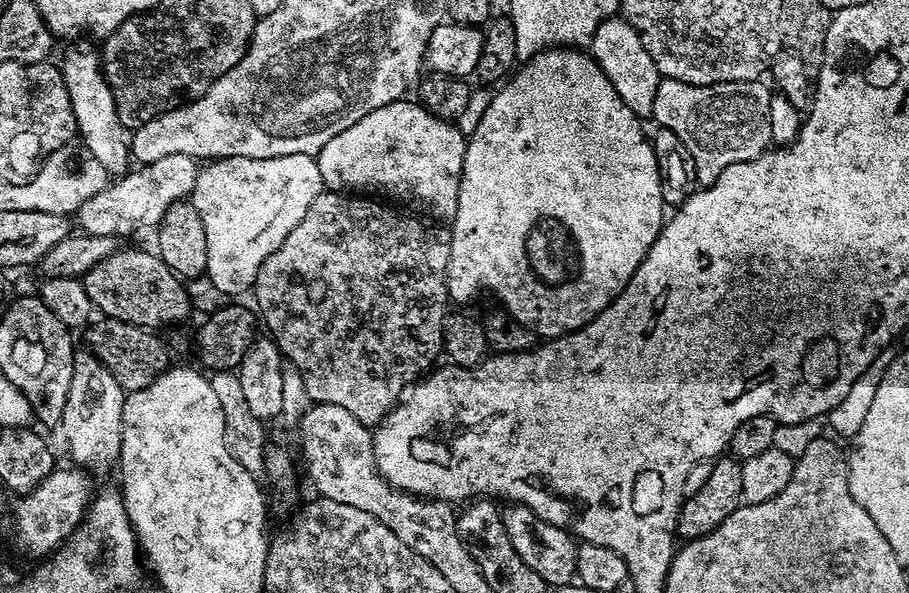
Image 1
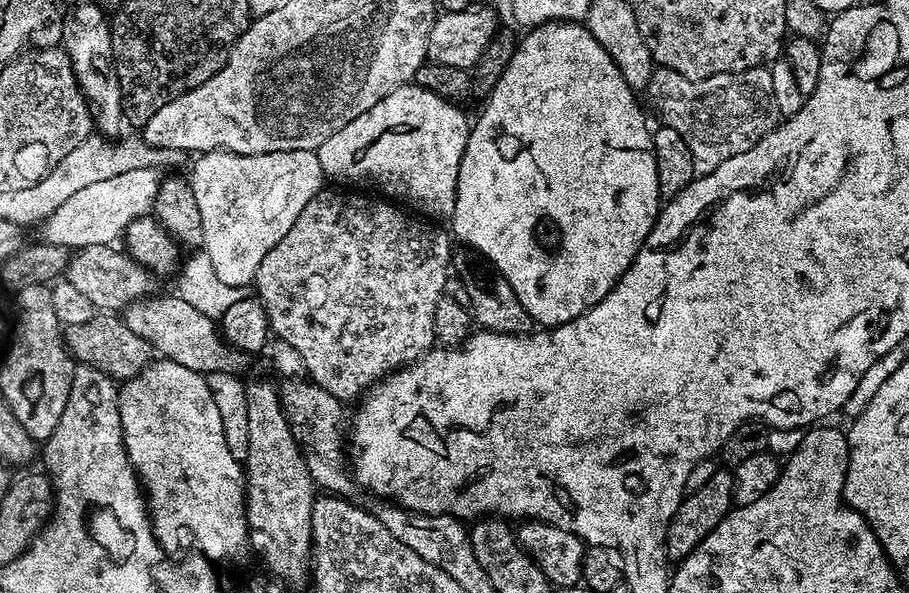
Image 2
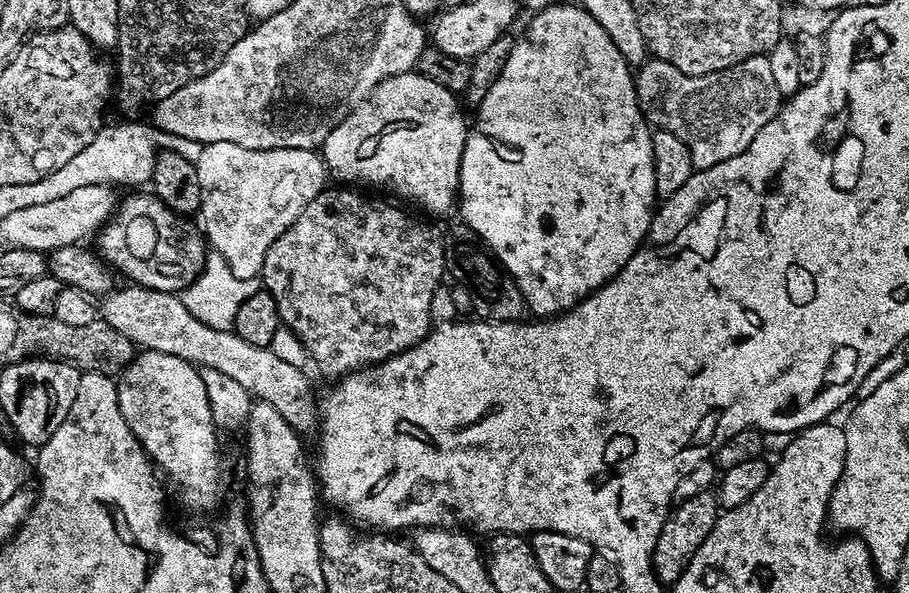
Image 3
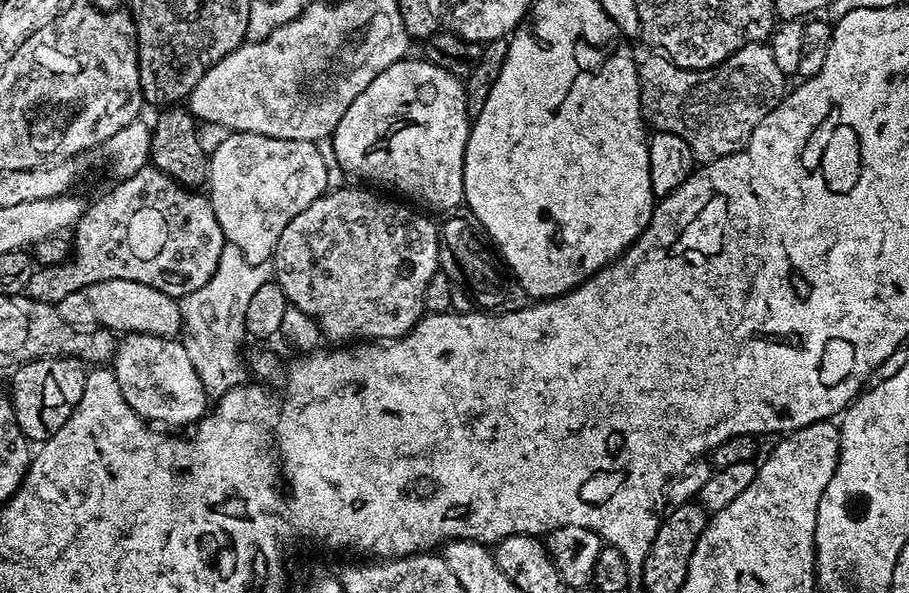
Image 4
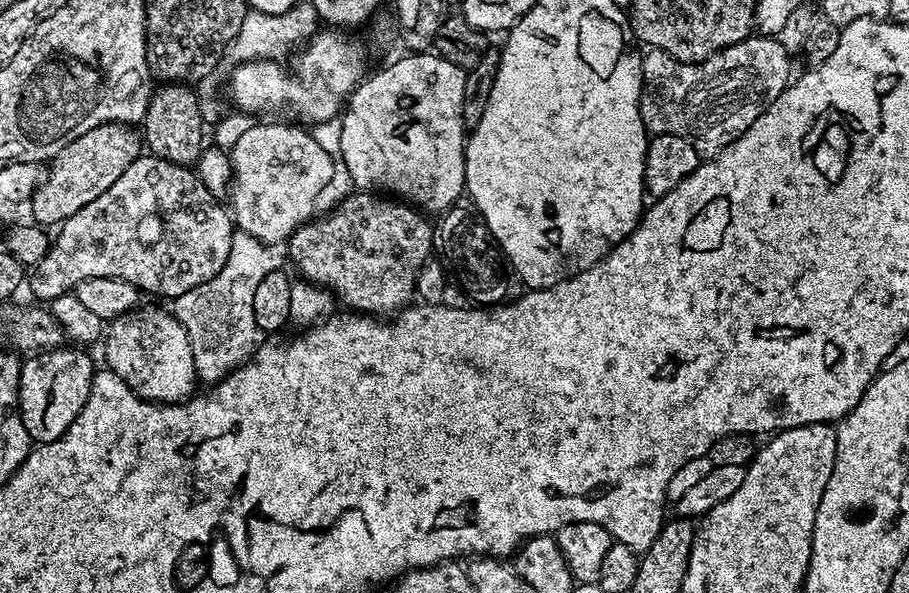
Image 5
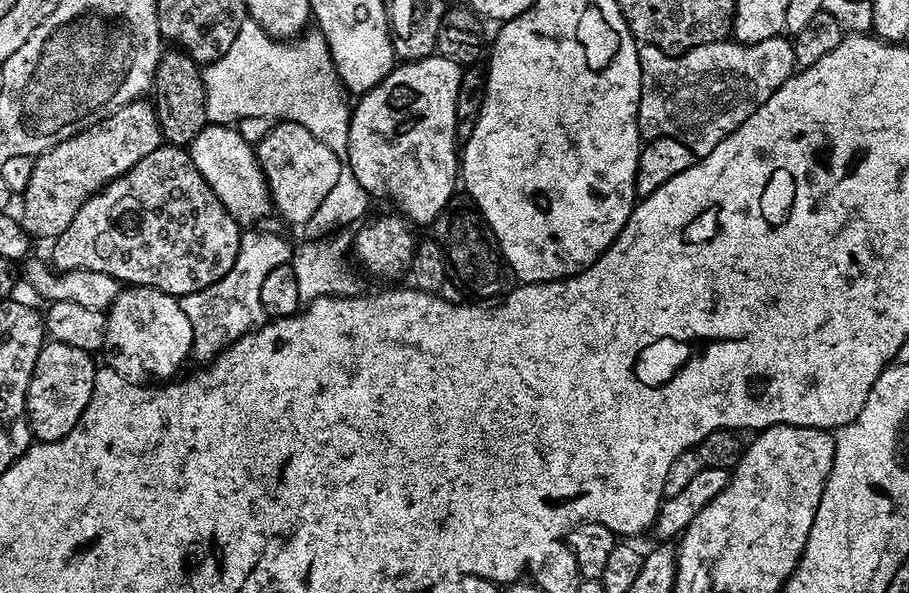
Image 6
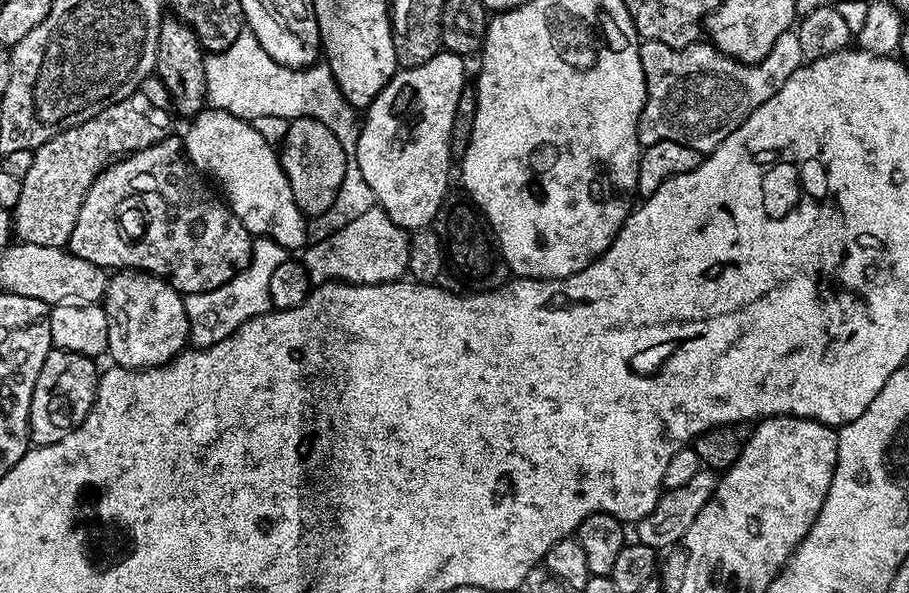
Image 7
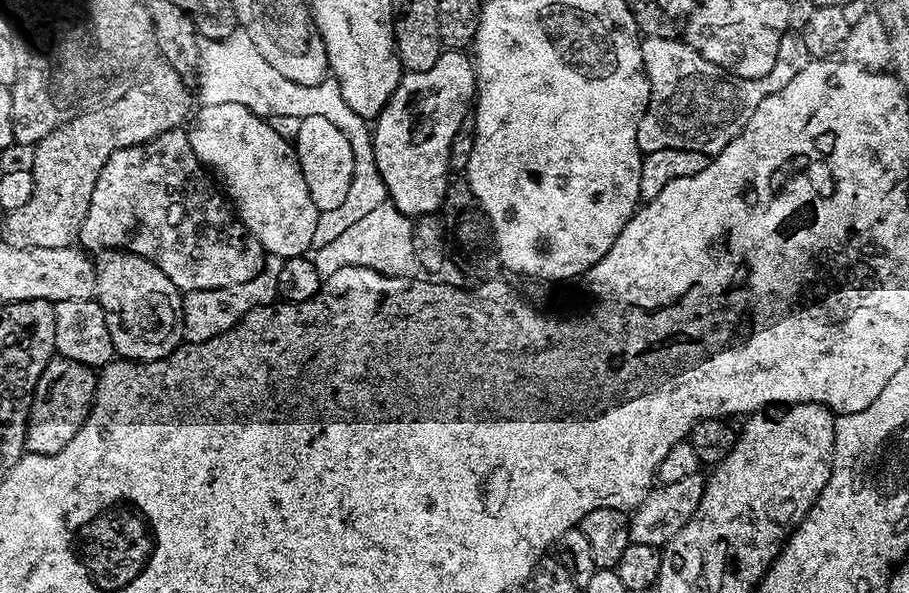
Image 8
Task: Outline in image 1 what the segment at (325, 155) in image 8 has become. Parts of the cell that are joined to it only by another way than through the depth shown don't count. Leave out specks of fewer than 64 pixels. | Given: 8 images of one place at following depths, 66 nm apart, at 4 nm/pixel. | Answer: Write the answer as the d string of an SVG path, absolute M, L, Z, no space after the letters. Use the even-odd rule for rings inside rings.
M286 154L278 158L242 158L241 156L221 156L220 159L205 163L200 168L196 185L190 201L197 208L202 218L203 229L206 230L207 243L207 279L221 294L228 298L236 298L239 292L253 287L258 278L258 270L278 246L306 218L306 210L310 210L310 202L325 191L322 174L318 174L315 156L306 154Z

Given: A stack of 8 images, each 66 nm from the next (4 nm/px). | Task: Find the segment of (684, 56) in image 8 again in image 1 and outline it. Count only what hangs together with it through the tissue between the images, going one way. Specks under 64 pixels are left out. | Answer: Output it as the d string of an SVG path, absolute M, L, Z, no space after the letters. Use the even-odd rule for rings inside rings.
M661 79L658 94L654 96L651 119L682 138L686 150L690 150L690 158L694 158L697 185L718 182L726 166L753 160L768 151L773 143L770 98L774 92L764 83L763 79L758 79L694 86L690 82Z

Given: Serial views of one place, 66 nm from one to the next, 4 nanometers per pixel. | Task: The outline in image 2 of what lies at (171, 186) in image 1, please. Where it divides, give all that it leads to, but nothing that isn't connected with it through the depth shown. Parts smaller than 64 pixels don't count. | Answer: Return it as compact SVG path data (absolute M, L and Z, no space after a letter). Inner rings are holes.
M156 168L126 170L126 174L114 174L114 178L106 178L103 182L86 186L86 190L78 190L78 194L58 206L58 210L42 221L43 243L57 244L69 250L103 244L115 245L128 231L130 222L153 211L162 181L158 173Z

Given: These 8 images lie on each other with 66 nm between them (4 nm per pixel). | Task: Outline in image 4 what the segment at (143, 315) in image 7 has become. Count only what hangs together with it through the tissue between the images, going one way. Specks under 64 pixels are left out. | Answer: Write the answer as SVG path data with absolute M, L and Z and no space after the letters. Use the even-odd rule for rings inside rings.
M129 332L117 343L110 367L116 373L116 381L128 405L153 425L180 430L183 424L195 425L209 407L209 393L204 391L188 349L179 339Z

